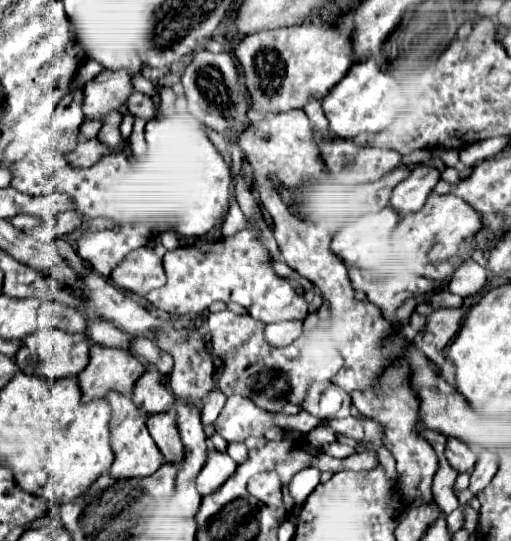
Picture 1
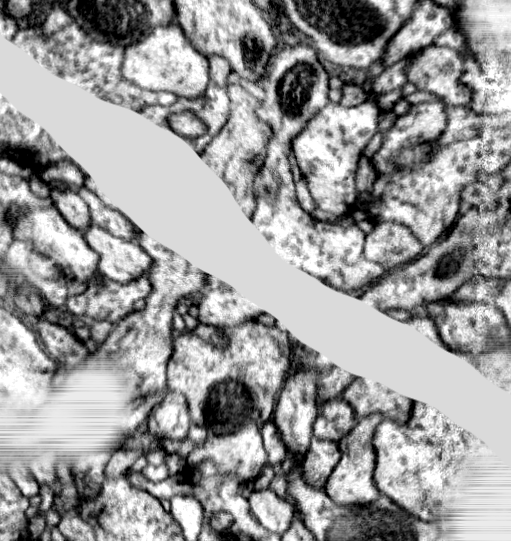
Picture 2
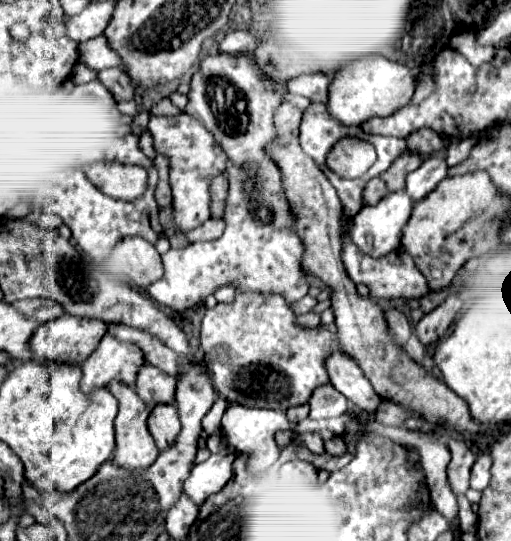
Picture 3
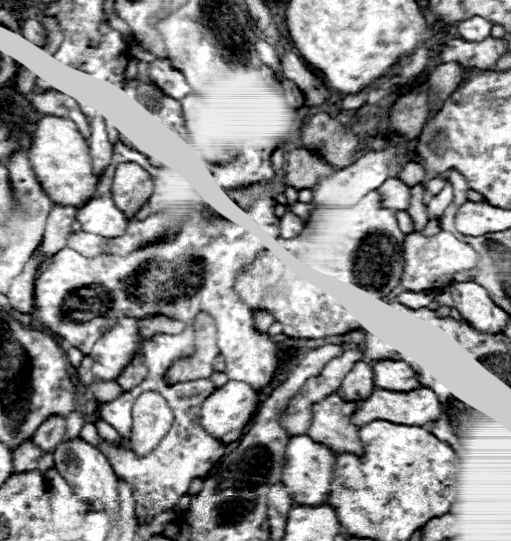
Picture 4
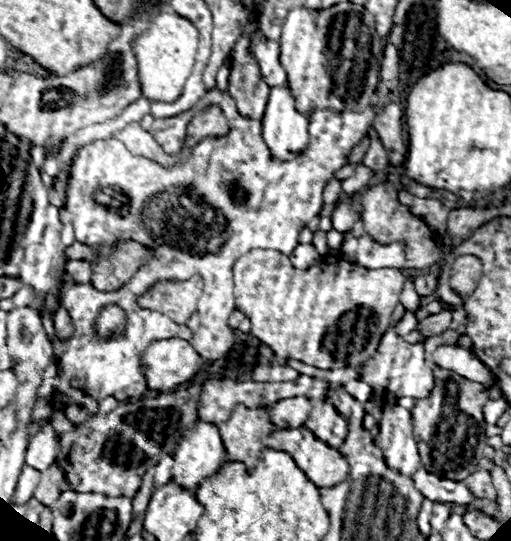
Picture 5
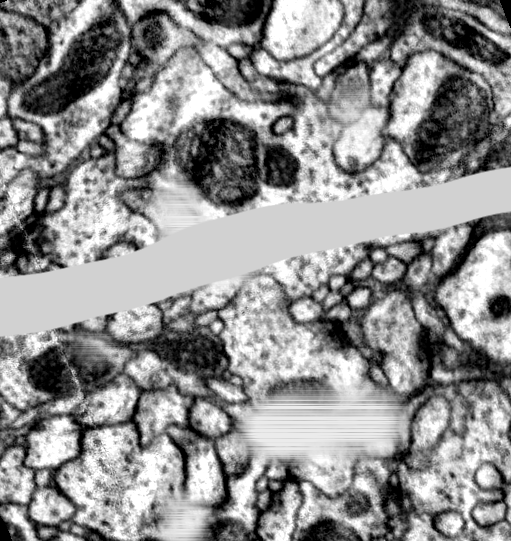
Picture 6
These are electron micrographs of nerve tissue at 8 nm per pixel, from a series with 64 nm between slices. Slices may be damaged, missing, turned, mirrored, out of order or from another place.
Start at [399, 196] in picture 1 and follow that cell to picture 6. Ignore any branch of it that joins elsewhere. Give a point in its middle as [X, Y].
[384, 74]

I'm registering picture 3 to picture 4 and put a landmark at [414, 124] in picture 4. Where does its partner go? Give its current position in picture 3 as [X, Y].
[392, 419]

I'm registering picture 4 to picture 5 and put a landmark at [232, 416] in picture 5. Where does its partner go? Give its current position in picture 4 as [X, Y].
[308, 417]

